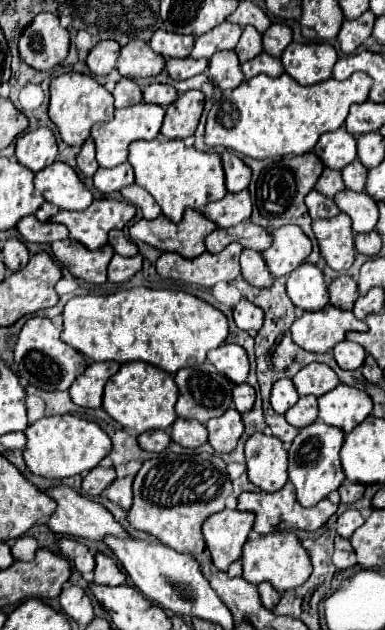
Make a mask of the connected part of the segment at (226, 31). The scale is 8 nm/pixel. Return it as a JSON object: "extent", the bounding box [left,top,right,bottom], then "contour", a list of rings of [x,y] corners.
{"extent":[190,23,242,59],"contour":[[[220,23],[216,25],[214,29],[210,29],[208,33],[200,35],[196,39],[196,45],[190,53],[192,59],[200,59],[200,57],[206,57],[210,59],[214,53],[218,51],[224,51],[224,49],[234,49],[238,39],[242,35],[242,27],[236,25],[236,23]]]}

